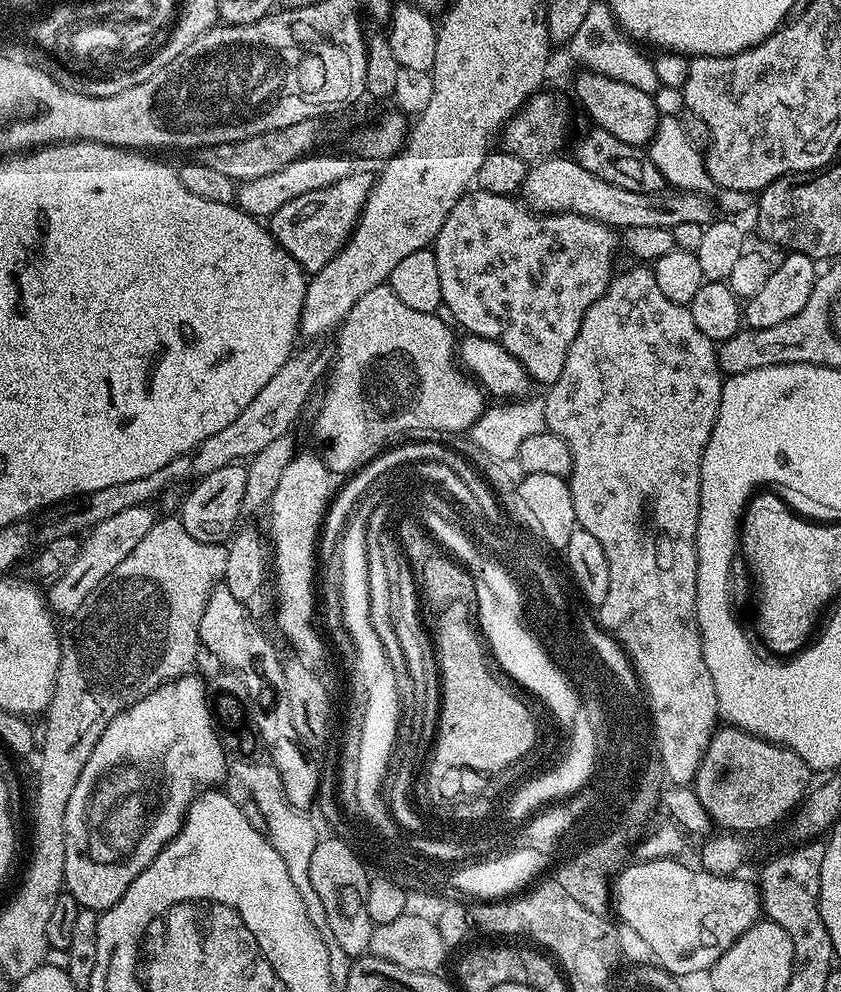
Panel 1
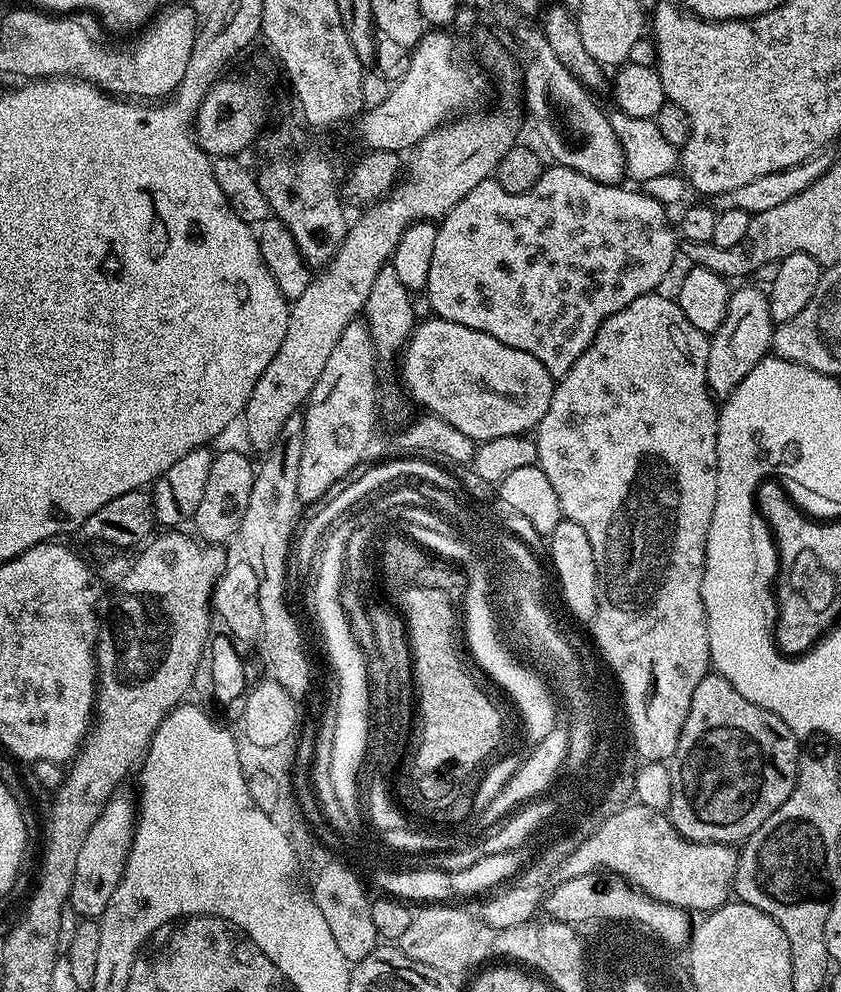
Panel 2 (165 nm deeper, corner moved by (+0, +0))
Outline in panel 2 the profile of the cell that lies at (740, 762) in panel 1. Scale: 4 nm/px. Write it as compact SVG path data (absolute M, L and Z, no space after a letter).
M719 674L704 676L702 682L698 682L698 690L694 690L694 698L690 698L690 714L686 714L686 722L682 726L678 746L670 761L672 789L670 790L670 802L666 809L667 816L672 820L672 824L681 836L688 840L696 843L739 845L752 836L754 830L758 830L758 826L762 826L762 822L766 822L766 818L770 818L770 814L774 814L774 810L778 810L778 806L782 806L782 802L786 802L786 798L790 798L796 785L796 775L800 769L802 755L800 744L801 741L792 733L790 726L786 726L786 722L782 722L782 718L778 718L778 714L774 714L770 710L762 710L762 706L754 706L754 702L746 702L746 698L742 698L742 694L738 694L738 690L734 690L734 686L730 686L730 682L725 676Z

